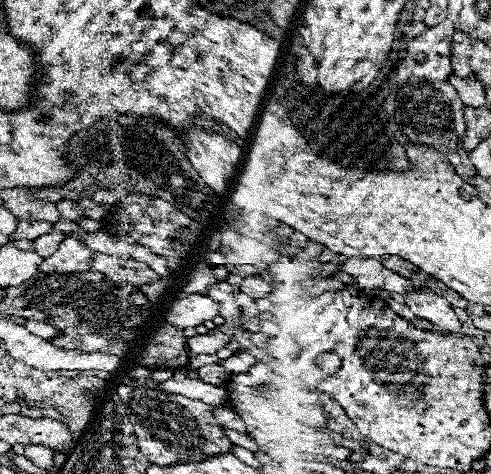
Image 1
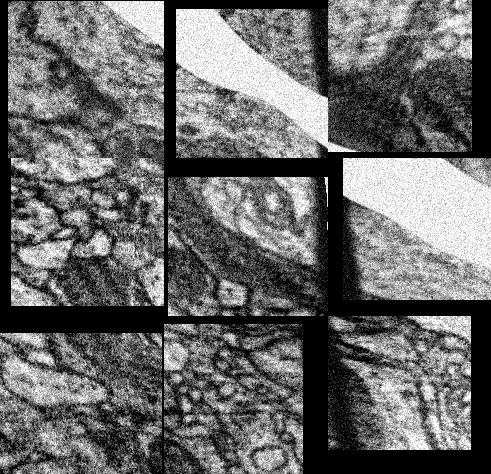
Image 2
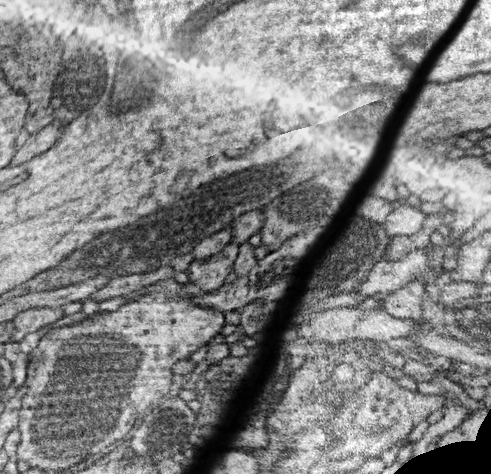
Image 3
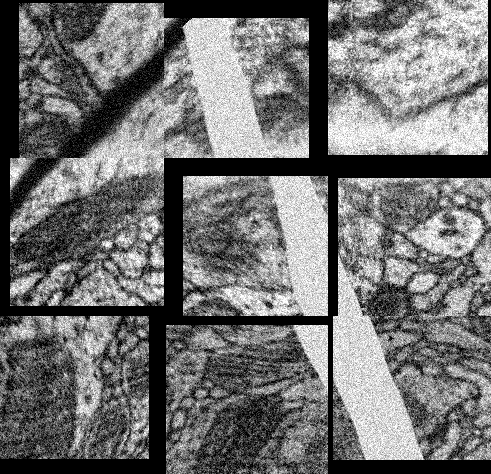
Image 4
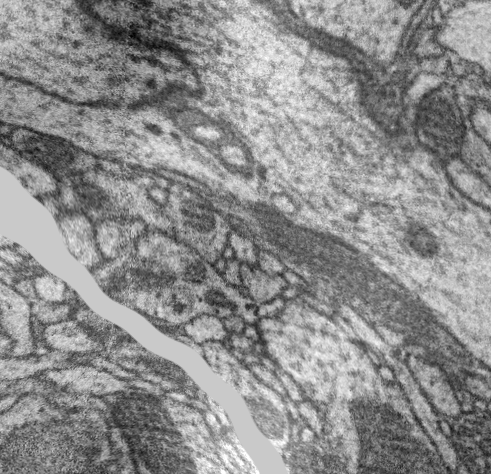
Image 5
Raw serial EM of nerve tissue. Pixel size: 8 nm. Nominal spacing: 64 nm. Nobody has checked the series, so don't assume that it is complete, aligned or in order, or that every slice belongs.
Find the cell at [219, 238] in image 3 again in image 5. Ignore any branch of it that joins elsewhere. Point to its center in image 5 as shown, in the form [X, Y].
[267, 263]

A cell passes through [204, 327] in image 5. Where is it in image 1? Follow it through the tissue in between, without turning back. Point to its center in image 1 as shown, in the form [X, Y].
[189, 313]

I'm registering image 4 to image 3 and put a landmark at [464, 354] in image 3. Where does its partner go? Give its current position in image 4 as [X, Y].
[487, 347]

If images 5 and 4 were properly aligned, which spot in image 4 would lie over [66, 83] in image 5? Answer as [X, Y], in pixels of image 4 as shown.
[408, 91]

